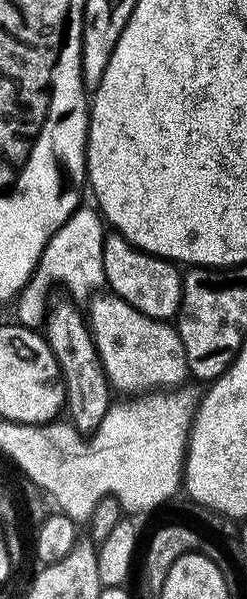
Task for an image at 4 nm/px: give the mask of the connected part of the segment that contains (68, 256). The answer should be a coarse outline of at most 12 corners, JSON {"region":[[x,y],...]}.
{"region":[[79,208],[44,247],[16,298],[17,320],[45,322],[54,281],[74,299],[106,285],[108,229]]}

